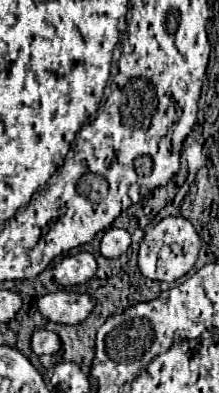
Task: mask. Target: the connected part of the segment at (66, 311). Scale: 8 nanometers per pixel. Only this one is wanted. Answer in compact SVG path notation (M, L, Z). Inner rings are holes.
M55 291L37 299L39 313L53 323L75 325L87 319L95 301L89 295L69 293L69 291Z

